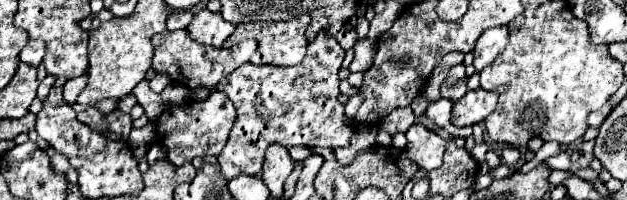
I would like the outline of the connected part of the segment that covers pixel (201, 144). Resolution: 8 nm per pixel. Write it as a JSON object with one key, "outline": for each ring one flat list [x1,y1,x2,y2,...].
{"outline":[[215,90,203,102,191,102,191,104,183,104,173,110,167,110,159,118,159,126,163,126,159,130,165,130,165,132,157,132,157,142,167,150,169,162,175,166,181,166,183,162,191,162,197,156,201,158,207,154,217,156,227,142,235,116,237,116,235,106,227,98,227,94]]}

